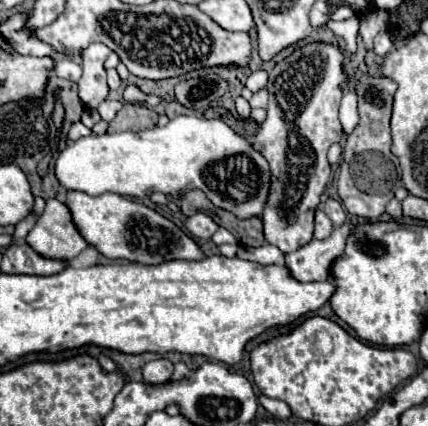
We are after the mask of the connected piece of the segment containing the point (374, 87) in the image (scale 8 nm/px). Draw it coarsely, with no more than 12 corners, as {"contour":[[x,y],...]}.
{"contour":[[355,83],[359,125],[339,165],[339,197],[369,221],[401,185],[389,119],[397,83]]}

